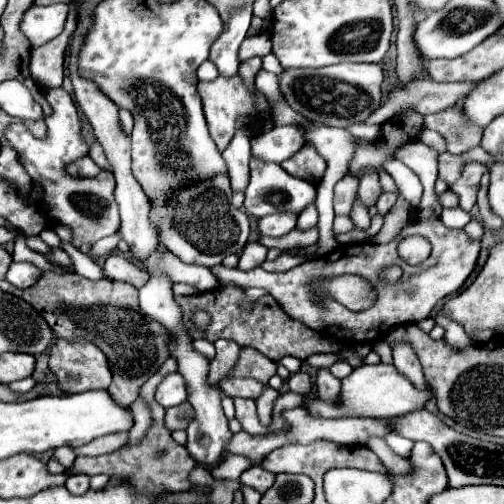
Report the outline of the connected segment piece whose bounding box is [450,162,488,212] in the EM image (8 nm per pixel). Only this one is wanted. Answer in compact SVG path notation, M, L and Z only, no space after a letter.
M466 164L464 172L460 176L460 180L450 188L452 192L456 192L460 196L460 208L470 212L470 208L476 204L476 194L480 188L480 178L482 174L488 172L488 168L484 164Z

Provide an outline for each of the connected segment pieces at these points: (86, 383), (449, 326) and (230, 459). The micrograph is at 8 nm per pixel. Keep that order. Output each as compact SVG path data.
M58 338L56 344L50 348L50 370L58 380L58 388L66 394L86 392L86 390L100 390L108 388L112 382L112 372L108 366L108 358L96 344L80 338L80 340L64 340Z
M438 314L438 316L436 316L436 324L442 326L442 328L446 328L444 340L446 340L450 346L454 346L454 348L466 348L466 346L474 344L474 342L468 338L468 334L464 332L464 328L462 328L460 324L456 324L454 320L450 320L450 318Z
M228 454L222 462L218 462L216 466L210 468L210 474L212 474L216 480L222 480L222 478L238 480L240 474L242 474L246 468L250 468L250 460L248 460L248 458Z

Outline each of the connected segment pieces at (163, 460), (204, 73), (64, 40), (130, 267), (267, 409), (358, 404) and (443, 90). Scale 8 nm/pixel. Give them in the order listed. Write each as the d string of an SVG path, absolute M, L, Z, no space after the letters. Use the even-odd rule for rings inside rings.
M168 358L162 368L140 388L140 396L150 404L152 408L152 414L154 414L154 426L148 430L148 434L144 436L144 440L134 446L134 448L120 448L112 454L102 454L102 456L78 456L74 460L74 470L76 472L82 472L82 474L108 474L108 476L118 476L122 480L128 480L132 484L136 484L136 490L140 494L158 494L162 490L168 490L168 492L182 492L182 490L188 490L192 486L188 474L190 470L196 466L194 458L188 454L188 450L180 444L176 444L170 436L170 432L164 428L164 408L154 400L154 392L156 392L156 386L160 384L160 380L164 378L164 374L168 372L176 372L176 362L172 358Z
M206 60L206 62L198 68L198 78L200 78L200 80L216 80L216 78L218 78L216 66L214 66L210 60Z
M76 2L68 14L68 22L64 26L64 32L56 38L52 38L48 44L42 44L40 48L32 50L30 60L30 72L32 78L42 88L58 88L62 86L64 78L64 50L68 46L70 36L76 30Z
M124 254L108 256L108 260L104 264L104 274L110 280L122 280L122 282L134 284L136 288L144 286L144 282L148 280L148 272L134 266L134 262L130 262Z
M266 386L264 394L256 400L256 406L258 406L258 416L260 416L260 422L264 426L268 426L272 422L272 408L274 408L274 400L280 396L278 390Z
M362 364L348 378L342 380L340 406L332 406L318 396L306 396L306 408L312 416L338 418L338 416L364 416L364 418L394 418L400 414L416 412L426 406L432 396L432 388L418 390L406 376L396 372L394 364Z
M418 78L406 88L400 84L390 98L376 110L364 124L384 124L390 120L396 112L414 108L420 114L432 114L440 112L444 108L450 108L460 96L468 96L476 84L460 82L460 84L440 84L428 78Z

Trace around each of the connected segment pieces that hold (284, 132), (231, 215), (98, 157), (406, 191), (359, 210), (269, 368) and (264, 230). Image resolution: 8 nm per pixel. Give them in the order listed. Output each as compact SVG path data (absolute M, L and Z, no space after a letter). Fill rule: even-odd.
M280 126L266 134L252 138L252 156L268 162L284 162L306 144L306 130L302 126Z
M218 174L196 186L174 192L164 208L150 212L158 240L162 240L166 248L186 264L198 264L206 268L222 264L224 256L240 254L244 250L250 234L248 216L242 210L236 210L230 200L232 188L226 174Z
M96 142L96 144L92 144L92 148L90 148L90 158L102 168L102 170L110 170L110 164L108 164L108 160L106 160L106 154L104 154L104 150L102 150L102 146Z
M386 162L384 164L384 170L394 178L400 194L416 208L420 204L420 198L422 198L422 184L418 180L418 176L408 170L402 162Z
M356 200L350 218L352 218L352 222L354 222L356 228L370 228L370 214L368 214L368 210L360 204L360 200Z
M241 348L240 358L236 368L230 372L230 376L250 376L264 384L276 374L276 362L268 360L264 354L256 352L254 348Z
M290 212L264 216L258 220L260 236L274 236L274 238L284 236L296 228L296 220L298 220L298 214L290 214Z

